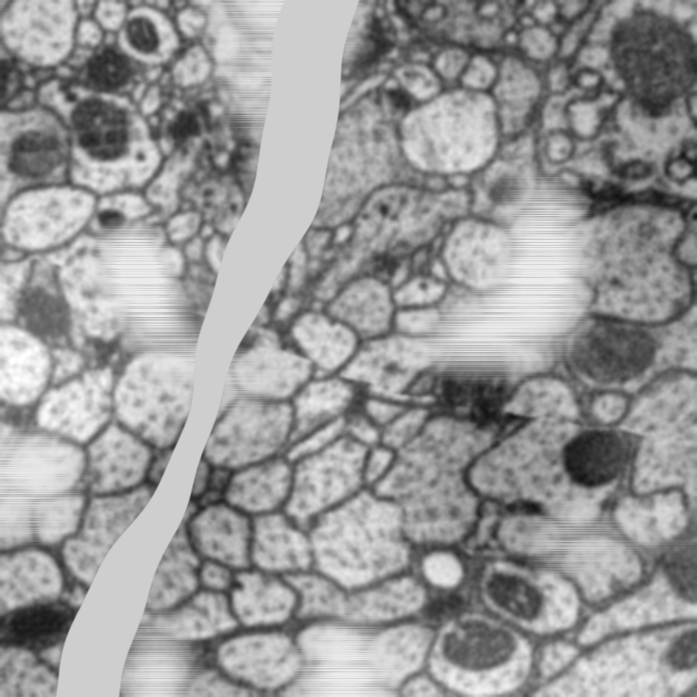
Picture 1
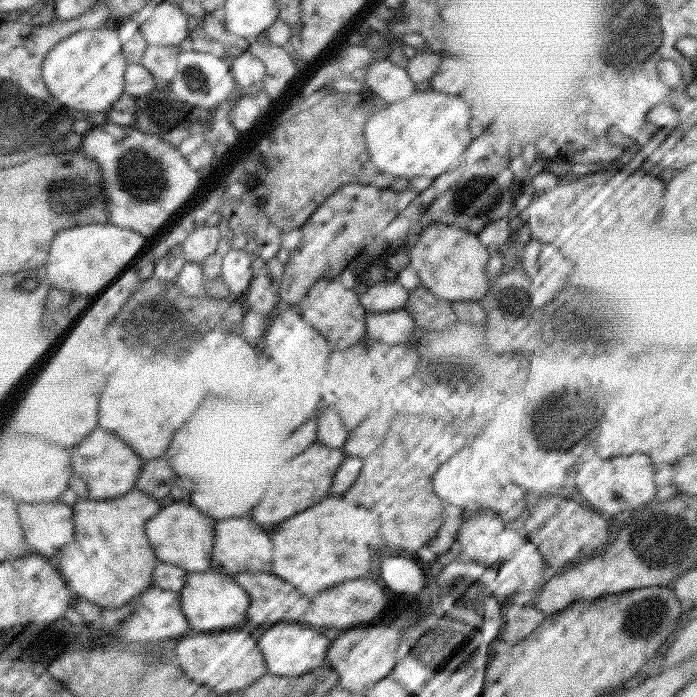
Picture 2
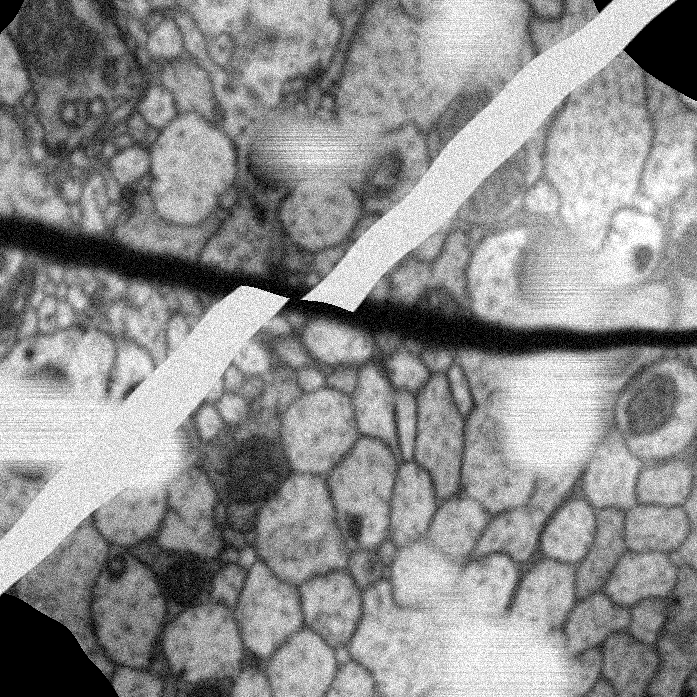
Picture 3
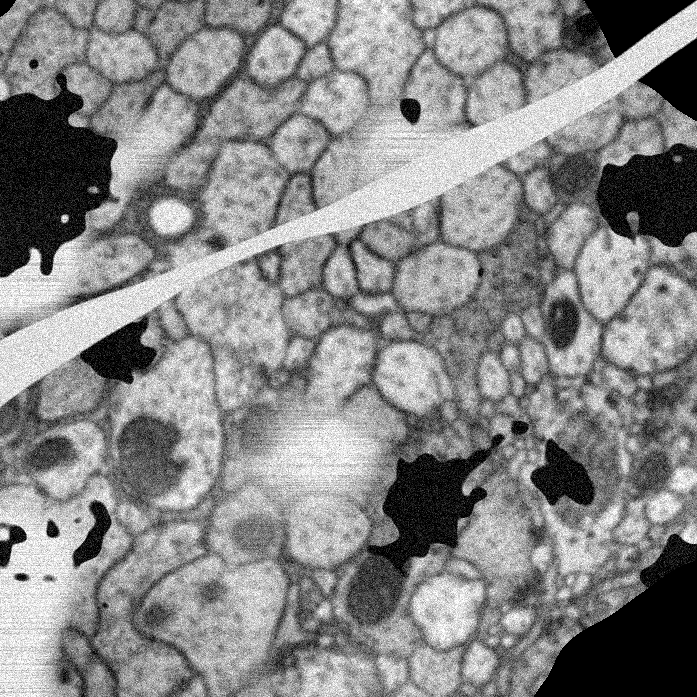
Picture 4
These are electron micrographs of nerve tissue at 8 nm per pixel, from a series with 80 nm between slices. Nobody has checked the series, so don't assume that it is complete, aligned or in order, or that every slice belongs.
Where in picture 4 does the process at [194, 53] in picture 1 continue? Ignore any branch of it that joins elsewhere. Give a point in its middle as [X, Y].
[632, 528]

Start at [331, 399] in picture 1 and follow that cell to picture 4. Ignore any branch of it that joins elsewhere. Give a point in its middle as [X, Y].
[375, 275]

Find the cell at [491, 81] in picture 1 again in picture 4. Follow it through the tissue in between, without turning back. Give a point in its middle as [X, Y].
[478, 666]

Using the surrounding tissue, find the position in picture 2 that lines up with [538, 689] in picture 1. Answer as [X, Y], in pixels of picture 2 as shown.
[502, 654]

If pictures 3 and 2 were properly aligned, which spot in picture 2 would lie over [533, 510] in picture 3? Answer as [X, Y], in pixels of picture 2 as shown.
[295, 603]

